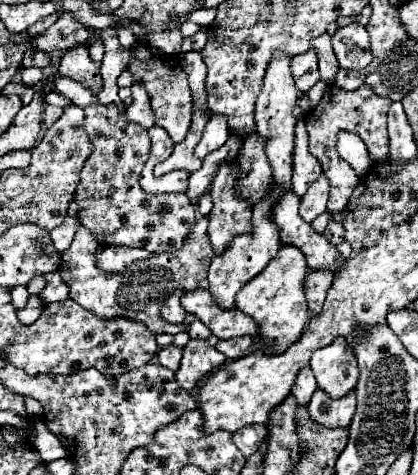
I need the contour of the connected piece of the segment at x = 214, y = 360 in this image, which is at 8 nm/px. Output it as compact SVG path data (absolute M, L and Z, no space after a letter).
M210 335L208 339L190 339L184 347L184 357L180 369L176 371L176 381L182 389L192 391L196 383L214 371L214 367L224 365L226 357L216 349L218 337Z

